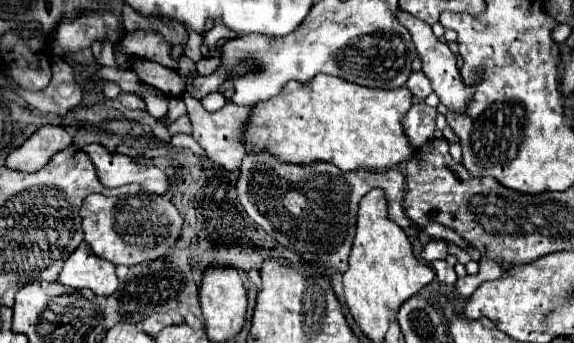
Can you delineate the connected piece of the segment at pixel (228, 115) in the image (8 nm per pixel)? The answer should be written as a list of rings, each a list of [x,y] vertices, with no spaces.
[[[183,92],[181,94],[181,100],[185,102],[187,114],[189,114],[191,124],[193,124],[193,138],[203,146],[203,150],[207,152],[207,156],[211,160],[223,164],[223,168],[227,172],[239,172],[241,160],[245,156],[245,146],[243,146],[243,140],[241,140],[241,132],[245,128],[245,122],[243,120],[247,120],[249,106],[237,106],[233,102],[227,102],[221,110],[207,112],[201,106],[201,102],[195,96],[191,96],[189,92]]]

